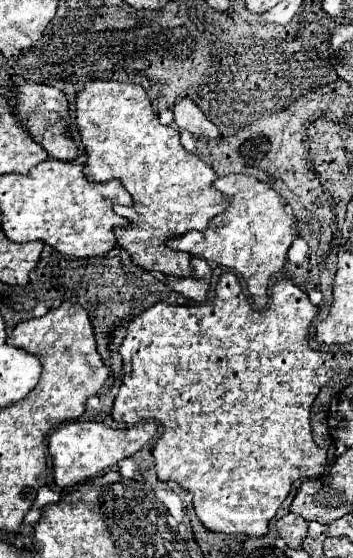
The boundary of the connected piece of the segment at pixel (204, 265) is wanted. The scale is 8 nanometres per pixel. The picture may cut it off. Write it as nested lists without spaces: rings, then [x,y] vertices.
[[[192,258],[192,266],[196,270],[196,276],[192,278],[170,278],[168,286],[176,292],[180,292],[182,296],[196,300],[196,302],[204,302],[210,290],[210,278],[212,278],[212,268],[204,258]]]

